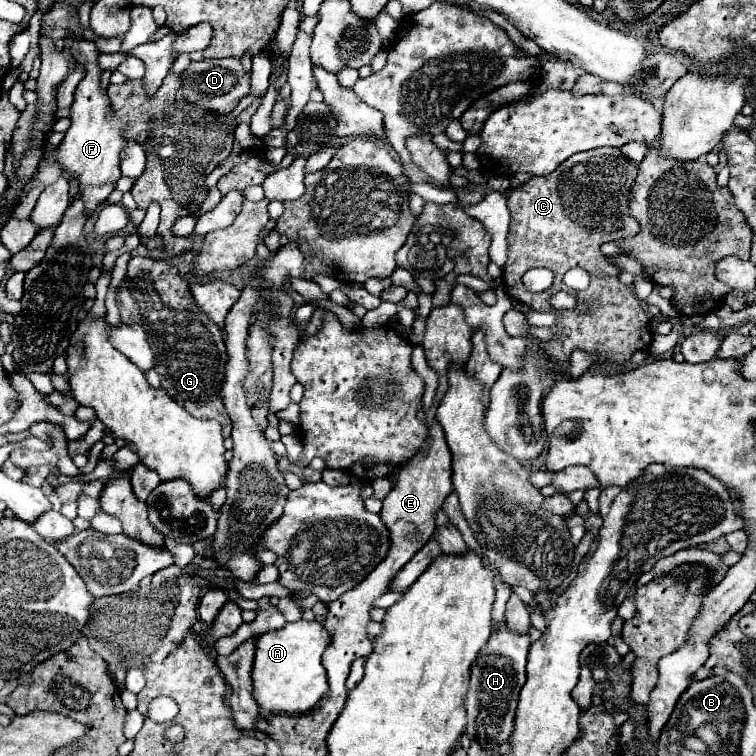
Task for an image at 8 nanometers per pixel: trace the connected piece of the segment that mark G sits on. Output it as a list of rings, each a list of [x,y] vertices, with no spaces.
[[[132,256],[128,260],[128,274],[124,284],[118,288],[116,294],[118,308],[122,322],[138,322],[148,334],[148,342],[152,344],[152,350],[156,354],[156,372],[162,378],[162,388],[178,402],[182,404],[192,416],[196,418],[214,418],[222,424],[224,436],[230,436],[232,424],[226,414],[226,408],[220,398],[220,388],[224,380],[224,364],[226,364],[226,348],[224,348],[224,334],[222,330],[194,304],[192,294],[188,290],[186,280],[178,274],[174,266],[170,266],[164,260],[152,260],[146,256]]]

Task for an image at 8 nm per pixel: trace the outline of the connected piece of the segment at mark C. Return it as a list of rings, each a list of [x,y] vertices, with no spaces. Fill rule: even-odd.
[[[594,148],[594,150],[586,150],[586,152],[578,152],[578,154],[570,156],[552,174],[532,176],[520,188],[514,188],[514,190],[506,192],[508,210],[510,210],[512,220],[510,220],[510,230],[508,230],[508,262],[502,268],[504,270],[502,280],[504,280],[508,296],[522,302],[522,304],[532,306],[538,312],[550,312],[548,298],[554,292],[566,290],[566,284],[562,282],[562,276],[570,268],[580,266],[592,278],[590,286],[584,292],[576,292],[578,306],[574,310],[562,310],[560,312],[560,318],[554,326],[554,338],[546,344],[540,344],[546,350],[546,354],[560,364],[568,364],[570,352],[574,348],[586,350],[590,354],[596,352],[600,362],[606,362],[606,360],[626,362],[626,360],[630,360],[630,356],[636,350],[646,350],[652,344],[650,318],[646,316],[644,308],[640,306],[634,290],[620,282],[620,278],[618,278],[620,268],[600,252],[600,246],[604,242],[630,238],[630,236],[636,236],[638,230],[640,230],[638,222],[628,212],[628,196],[630,196],[630,188],[634,184],[636,174],[638,174],[638,164],[632,162],[630,158],[626,158],[618,148]],[[536,266],[544,266],[544,268],[550,268],[554,272],[554,284],[540,294],[528,292],[522,284],[522,274],[530,268],[536,268]],[[584,302],[590,304],[588,310],[582,310],[580,304],[584,304]]]

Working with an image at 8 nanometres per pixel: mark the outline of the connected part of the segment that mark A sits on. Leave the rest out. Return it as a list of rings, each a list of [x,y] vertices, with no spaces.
[[[298,620],[280,630],[264,632],[256,638],[256,658],[252,668],[254,700],[262,710],[300,714],[314,708],[328,692],[326,670],[320,662],[330,636],[320,622]]]

